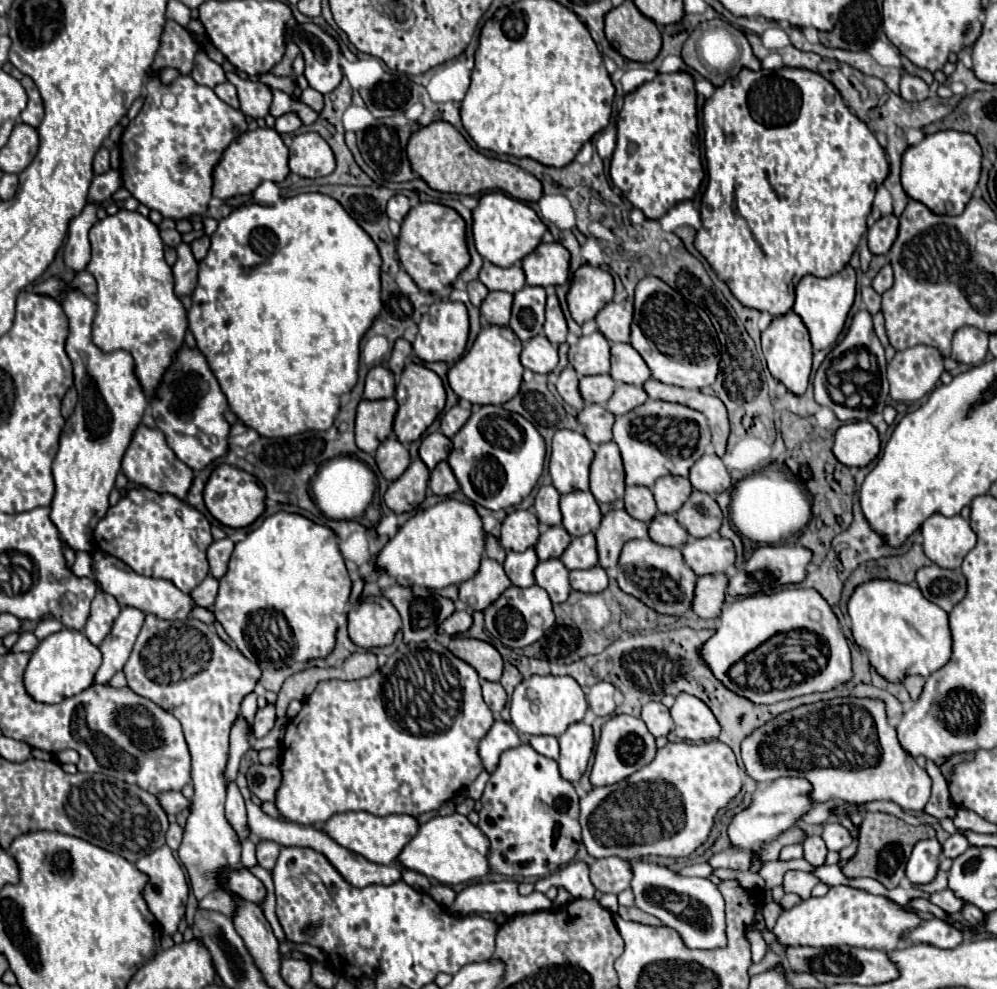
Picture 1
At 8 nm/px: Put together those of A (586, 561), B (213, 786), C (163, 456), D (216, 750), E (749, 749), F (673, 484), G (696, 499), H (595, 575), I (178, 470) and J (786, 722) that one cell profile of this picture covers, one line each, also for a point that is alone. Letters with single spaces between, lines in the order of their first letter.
A
B D
C I
E J
F
G
H

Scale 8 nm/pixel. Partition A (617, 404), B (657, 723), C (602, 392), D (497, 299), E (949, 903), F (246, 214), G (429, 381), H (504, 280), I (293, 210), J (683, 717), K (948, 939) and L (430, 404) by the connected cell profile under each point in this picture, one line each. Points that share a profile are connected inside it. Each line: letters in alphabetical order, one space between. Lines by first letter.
A
B
C
D
E
F I
G L
H
J
K

